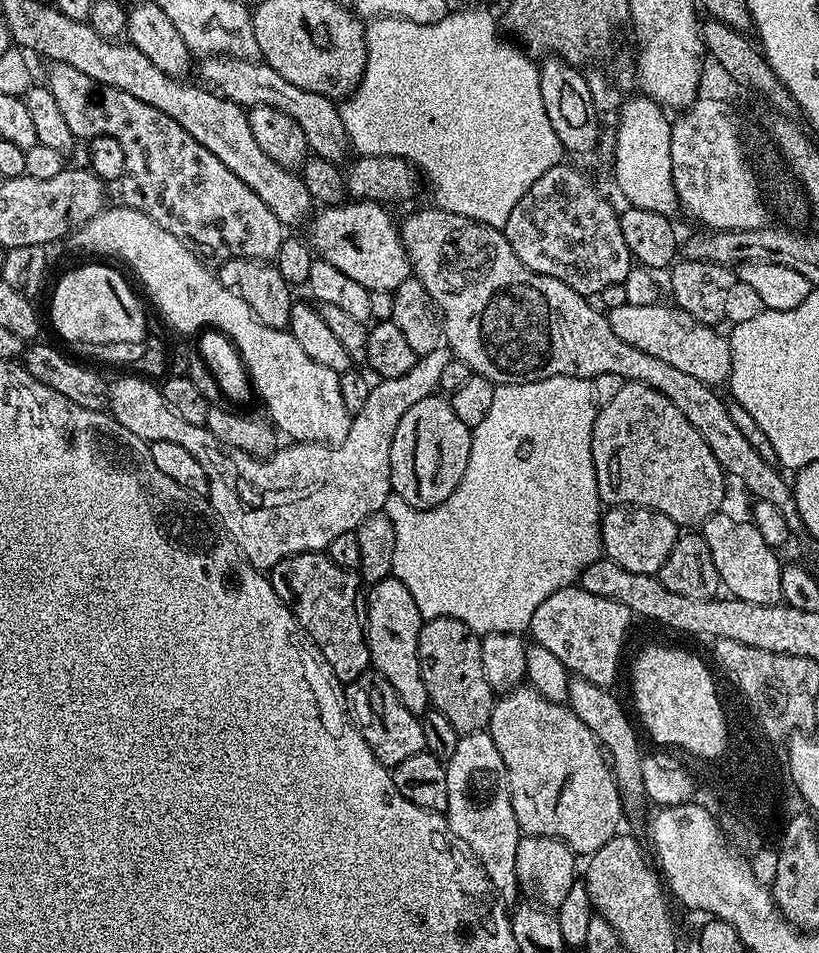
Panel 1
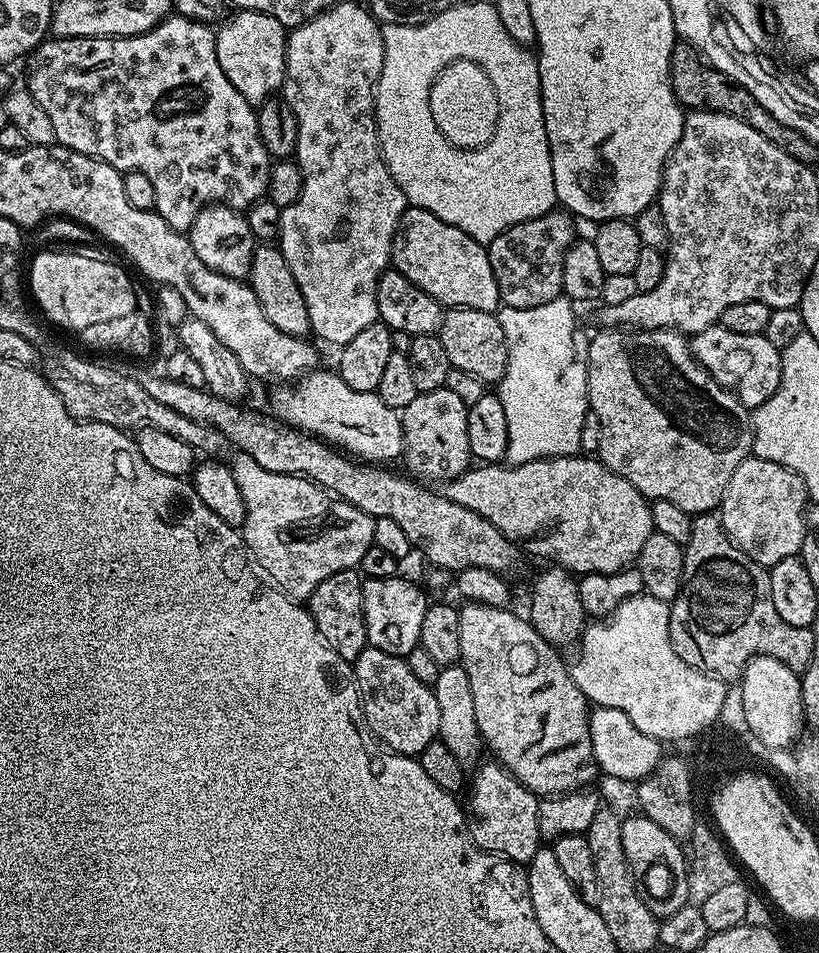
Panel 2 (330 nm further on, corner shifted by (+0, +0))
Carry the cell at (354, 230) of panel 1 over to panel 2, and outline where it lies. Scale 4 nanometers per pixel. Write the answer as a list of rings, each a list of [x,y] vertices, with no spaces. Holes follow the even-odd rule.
[[[409,206],[404,210],[400,228],[396,231],[394,268],[410,278],[418,290],[426,290],[426,294],[430,294],[430,298],[434,298],[445,309],[469,308],[495,313],[501,307],[498,282],[494,278],[494,270],[490,270],[487,247],[470,238],[470,234],[458,230],[458,226],[450,226],[450,222],[442,222],[442,218],[421,208]]]

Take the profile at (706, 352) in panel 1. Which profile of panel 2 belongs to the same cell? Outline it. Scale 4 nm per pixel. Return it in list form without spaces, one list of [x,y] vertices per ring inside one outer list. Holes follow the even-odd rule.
[[[719,322],[691,337],[692,356],[718,383],[734,393],[745,408],[755,410],[778,390],[781,349],[770,346],[763,334],[734,334]]]

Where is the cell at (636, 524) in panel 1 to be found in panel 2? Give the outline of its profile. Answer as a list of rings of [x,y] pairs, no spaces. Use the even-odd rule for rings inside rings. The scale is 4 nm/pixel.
[[[588,454],[551,456],[515,466],[504,462],[484,462],[447,481],[446,488],[450,502],[466,506],[466,510],[474,510],[474,514],[482,514],[486,522],[493,524],[527,555],[529,552],[532,556],[541,556],[548,560],[544,562],[551,562],[573,574],[621,572],[635,561],[646,538],[650,538],[654,531],[652,505],[648,497],[626,482],[626,478],[614,474],[599,459]]]

